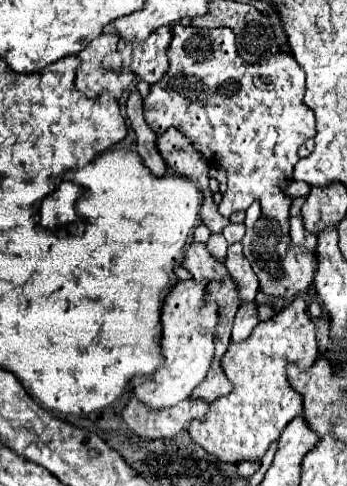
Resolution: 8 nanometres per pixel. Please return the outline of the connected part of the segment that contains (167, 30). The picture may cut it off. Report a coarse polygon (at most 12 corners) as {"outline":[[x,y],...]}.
{"outline":[[171,27],[143,43],[119,40],[123,68],[153,85],[169,67]]}

